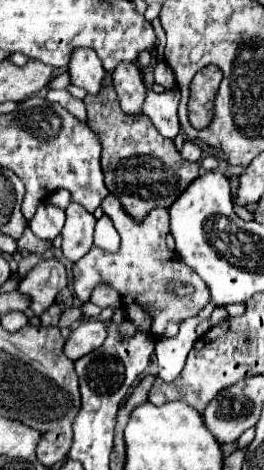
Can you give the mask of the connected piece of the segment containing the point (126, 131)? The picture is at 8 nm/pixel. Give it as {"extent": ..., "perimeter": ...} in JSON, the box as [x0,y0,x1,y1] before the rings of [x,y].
{"extent":[84,87,200,223],"perimeter":[[[104,87],[96,95],[86,95],[84,103],[86,103],[86,111],[88,111],[86,125],[100,137],[100,143],[102,143],[102,171],[104,171],[106,189],[120,201],[122,209],[136,223],[142,223],[144,217],[156,207],[170,207],[184,193],[184,189],[200,175],[198,173],[200,171],[198,163],[190,163],[190,161],[182,159],[182,155],[176,151],[174,143],[170,139],[164,139],[146,115],[142,115],[142,113],[140,115],[124,113],[120,109],[118,95],[114,93],[112,87]]]}

